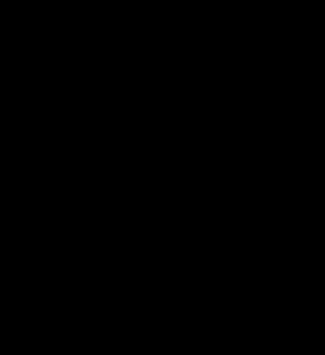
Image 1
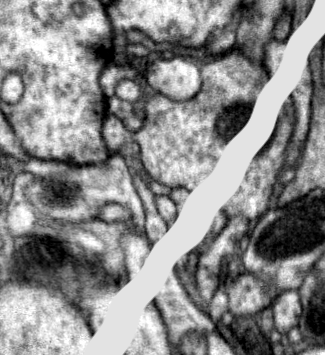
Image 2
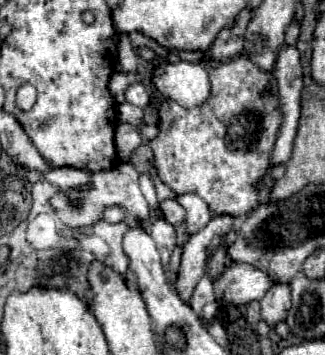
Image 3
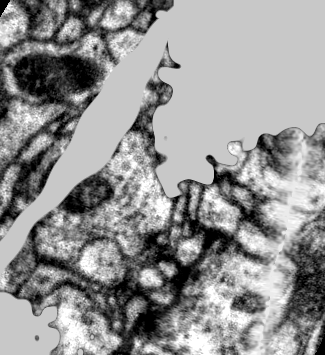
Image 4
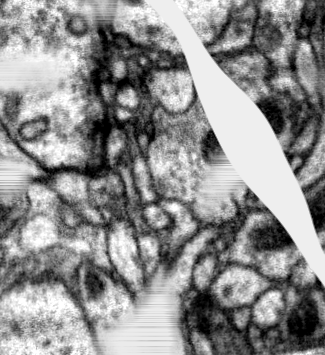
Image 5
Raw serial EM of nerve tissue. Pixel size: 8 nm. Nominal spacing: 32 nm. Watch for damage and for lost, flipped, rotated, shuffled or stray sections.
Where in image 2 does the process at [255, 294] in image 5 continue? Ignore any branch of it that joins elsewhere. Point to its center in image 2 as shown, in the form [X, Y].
[246, 295]

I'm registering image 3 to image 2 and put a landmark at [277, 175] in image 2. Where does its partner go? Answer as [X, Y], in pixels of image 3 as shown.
[268, 170]

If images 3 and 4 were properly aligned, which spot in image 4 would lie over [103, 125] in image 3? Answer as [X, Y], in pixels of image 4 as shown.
[201, 273]

